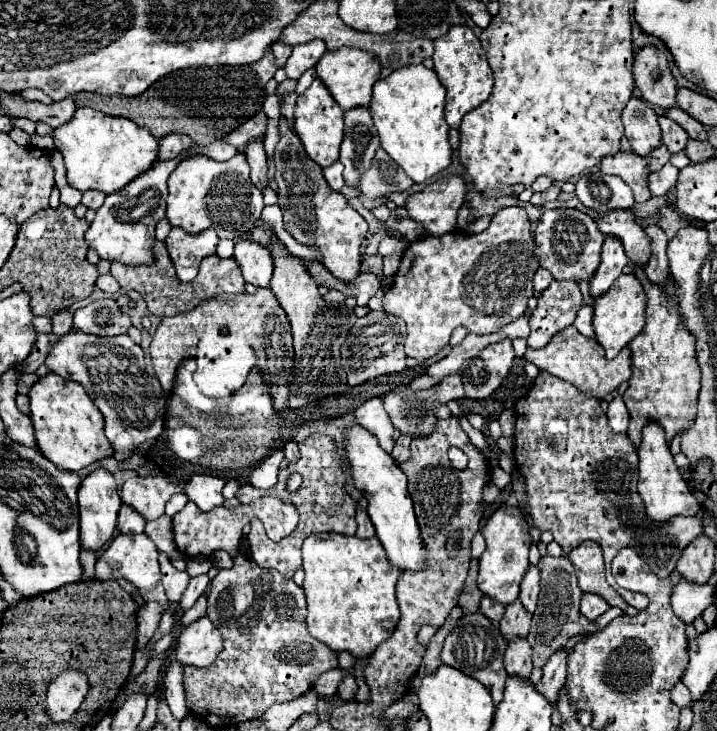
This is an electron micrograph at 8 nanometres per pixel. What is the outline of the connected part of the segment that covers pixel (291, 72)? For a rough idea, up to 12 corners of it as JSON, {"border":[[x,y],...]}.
{"border":[[319,39],[293,47],[285,65],[289,79],[299,79],[327,47]]}

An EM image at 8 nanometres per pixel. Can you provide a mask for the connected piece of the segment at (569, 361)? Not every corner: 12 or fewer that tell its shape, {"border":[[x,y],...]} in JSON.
{"border":[[573,325],[527,361],[605,399],[631,377],[629,349],[607,359]]}

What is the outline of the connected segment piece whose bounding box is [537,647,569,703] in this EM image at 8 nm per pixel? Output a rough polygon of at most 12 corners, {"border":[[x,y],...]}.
{"border":[[557,649],[537,685],[555,703],[567,675],[569,649]]}

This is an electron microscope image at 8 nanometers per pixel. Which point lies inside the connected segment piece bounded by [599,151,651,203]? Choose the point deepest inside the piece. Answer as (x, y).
(631, 168)

